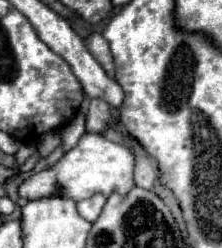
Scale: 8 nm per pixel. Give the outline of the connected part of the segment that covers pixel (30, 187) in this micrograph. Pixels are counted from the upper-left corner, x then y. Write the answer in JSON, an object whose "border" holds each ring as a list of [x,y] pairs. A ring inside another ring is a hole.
{"border":[[[85,132],[77,146],[67,150],[53,166],[47,170],[41,170],[37,174],[31,174],[27,180],[19,184],[17,194],[27,200],[39,200],[45,196],[61,196],[71,198],[75,202],[91,198],[93,194],[105,194],[111,192],[127,192],[127,188],[133,188],[133,168],[135,168],[135,156],[131,156],[131,150],[125,144],[111,142],[103,138],[101,134]]]}

